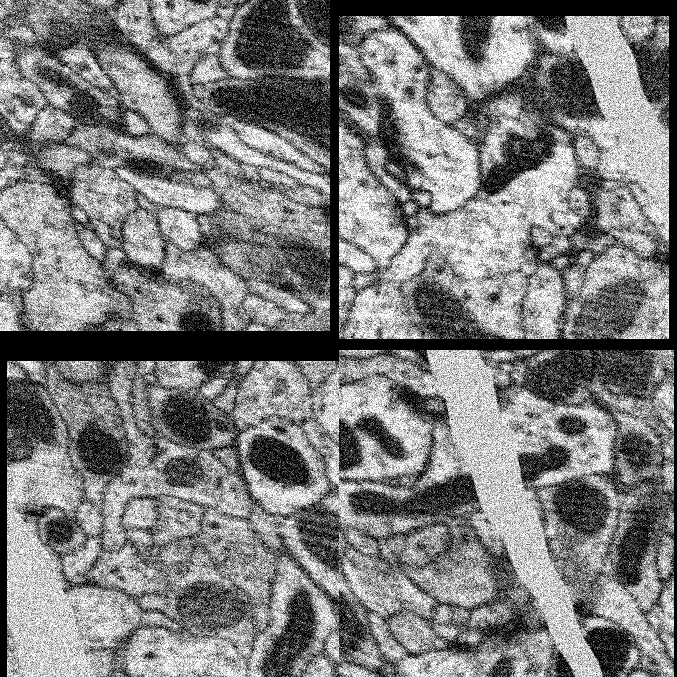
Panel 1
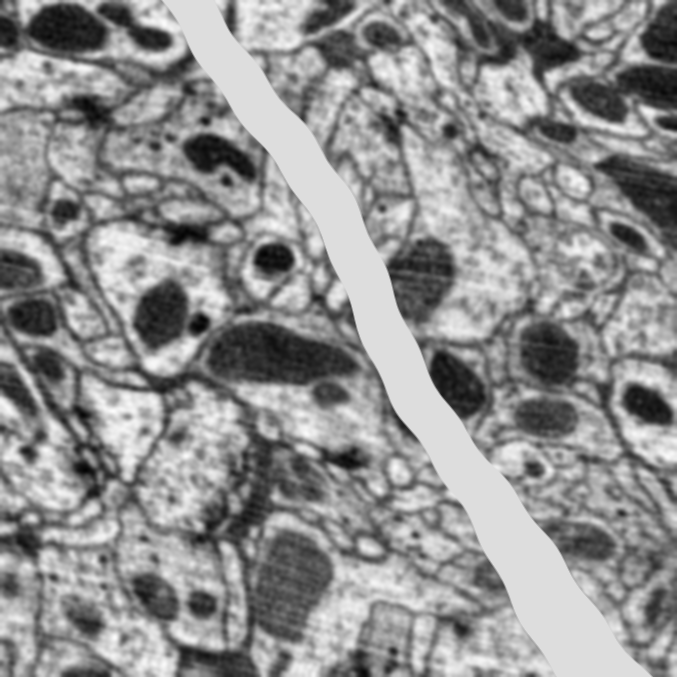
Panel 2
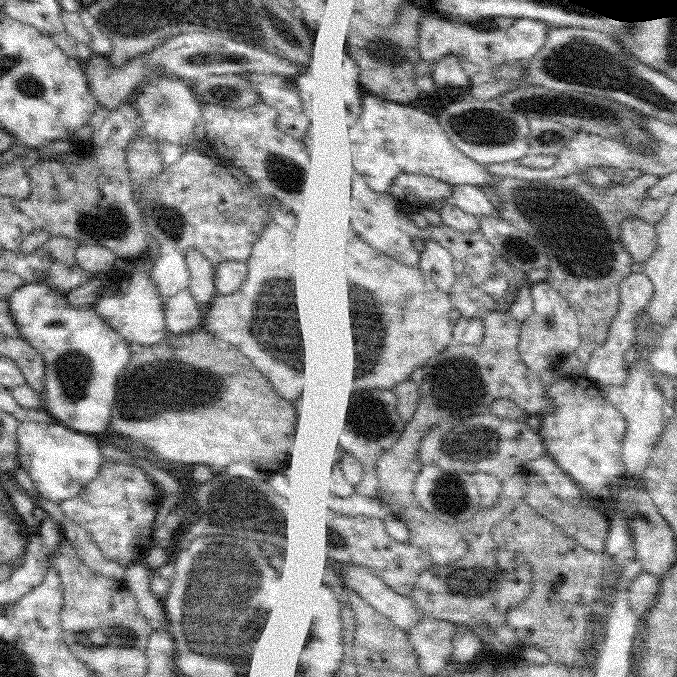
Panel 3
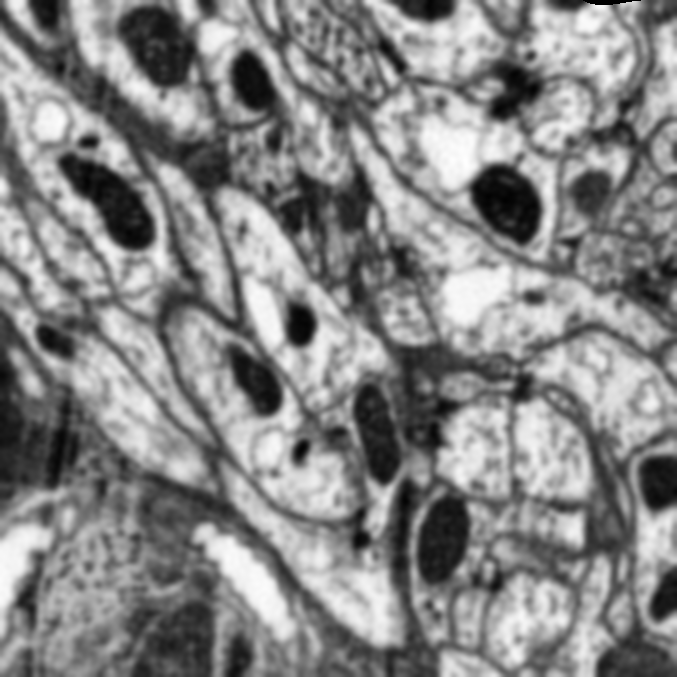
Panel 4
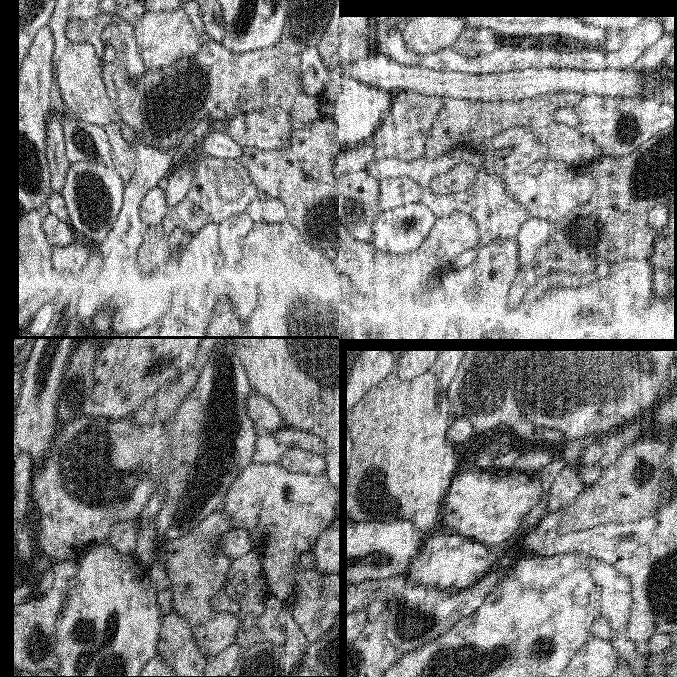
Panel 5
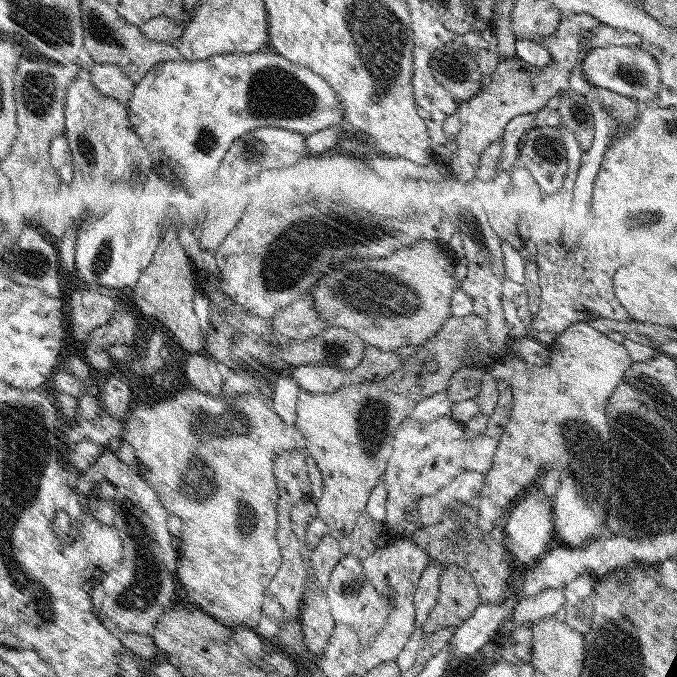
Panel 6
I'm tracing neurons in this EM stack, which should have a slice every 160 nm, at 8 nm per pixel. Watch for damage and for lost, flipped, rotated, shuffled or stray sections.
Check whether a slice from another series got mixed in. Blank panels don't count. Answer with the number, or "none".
4

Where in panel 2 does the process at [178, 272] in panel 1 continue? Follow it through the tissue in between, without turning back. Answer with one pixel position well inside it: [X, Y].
[570, 211]

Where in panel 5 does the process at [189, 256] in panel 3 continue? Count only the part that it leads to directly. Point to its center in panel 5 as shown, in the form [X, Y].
[304, 438]

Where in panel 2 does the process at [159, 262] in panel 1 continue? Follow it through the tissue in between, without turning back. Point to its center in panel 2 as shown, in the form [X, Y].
[532, 191]

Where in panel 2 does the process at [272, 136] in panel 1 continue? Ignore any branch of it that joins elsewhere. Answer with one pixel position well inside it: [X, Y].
[663, 123]

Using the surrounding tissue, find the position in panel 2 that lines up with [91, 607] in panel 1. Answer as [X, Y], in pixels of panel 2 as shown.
[390, 563]

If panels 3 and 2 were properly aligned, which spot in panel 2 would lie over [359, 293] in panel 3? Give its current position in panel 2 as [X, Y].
[444, 247]

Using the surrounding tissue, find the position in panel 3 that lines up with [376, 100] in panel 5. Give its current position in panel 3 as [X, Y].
[603, 481]

